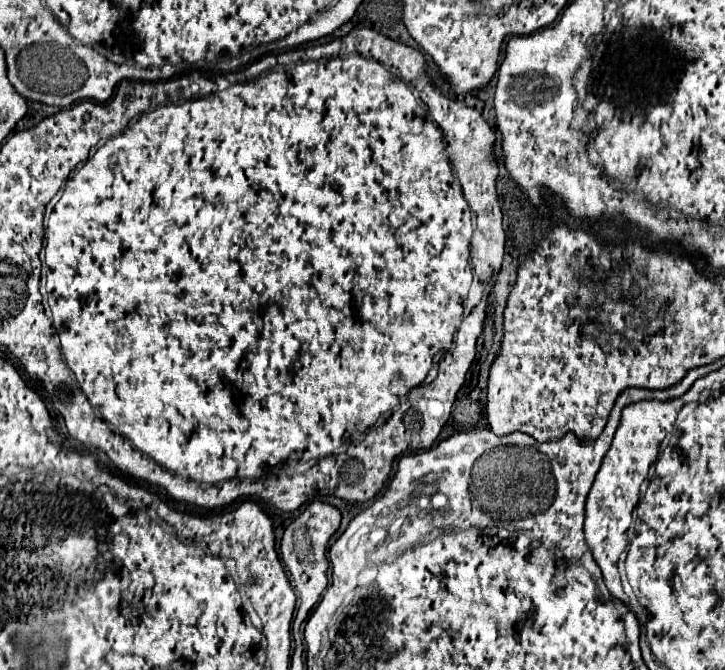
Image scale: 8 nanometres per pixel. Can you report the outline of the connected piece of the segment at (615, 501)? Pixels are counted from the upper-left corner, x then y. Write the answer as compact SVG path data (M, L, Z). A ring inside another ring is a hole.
M688 391L682 397L668 399L668 401L638 401L622 411L622 421L616 429L616 435L612 439L612 445L608 453L602 459L600 471L596 473L596 479L590 487L590 493L586 497L586 521L584 521L584 537L586 543L594 555L594 561L604 573L604 583L608 591L614 597L624 602L629 607L629 598L620 581L620 573L616 567L616 561L620 553L626 549L626 531L632 523L632 509L640 499L640 485L648 475L648 467L658 457L660 441L666 437L666 433L672 431L676 415L684 403L688 403Z

